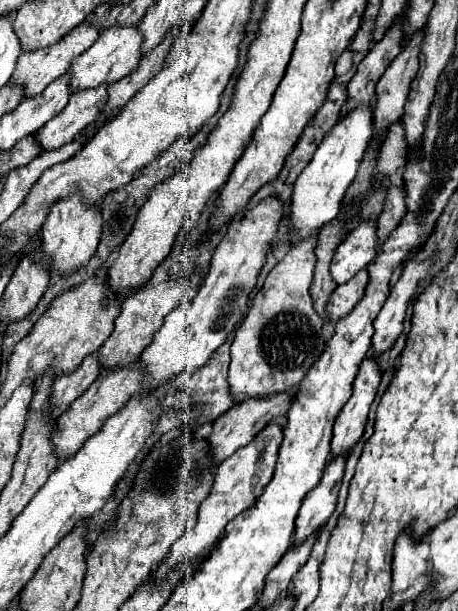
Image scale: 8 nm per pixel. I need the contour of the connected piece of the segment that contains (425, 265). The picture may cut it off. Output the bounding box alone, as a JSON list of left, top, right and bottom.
[371,257,433,357]

